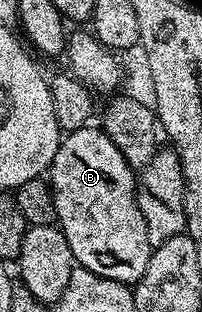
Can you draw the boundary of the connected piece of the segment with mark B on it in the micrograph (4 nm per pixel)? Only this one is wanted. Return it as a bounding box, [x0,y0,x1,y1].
[49,124,153,284]

